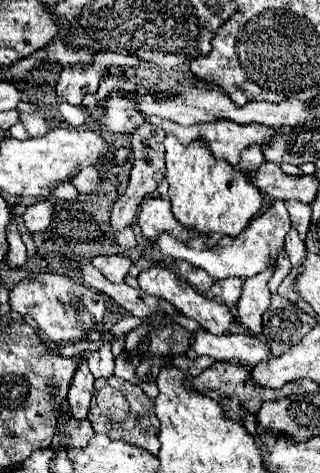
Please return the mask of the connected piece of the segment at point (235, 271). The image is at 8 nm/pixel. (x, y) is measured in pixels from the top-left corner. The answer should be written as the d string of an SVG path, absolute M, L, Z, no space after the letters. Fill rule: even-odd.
M276 200L262 216L256 216L250 226L240 234L240 236L222 236L222 240L216 244L216 248L210 248L206 244L206 236L198 234L190 240L174 240L170 234L162 232L158 240L152 240L150 246L164 256L172 256L176 260L186 260L196 268L206 270L214 280L222 280L228 276L238 276L238 278L248 278L254 276L266 268L270 268L270 260L276 260L278 252L284 246L284 236L290 230L290 214L284 206L282 200Z

